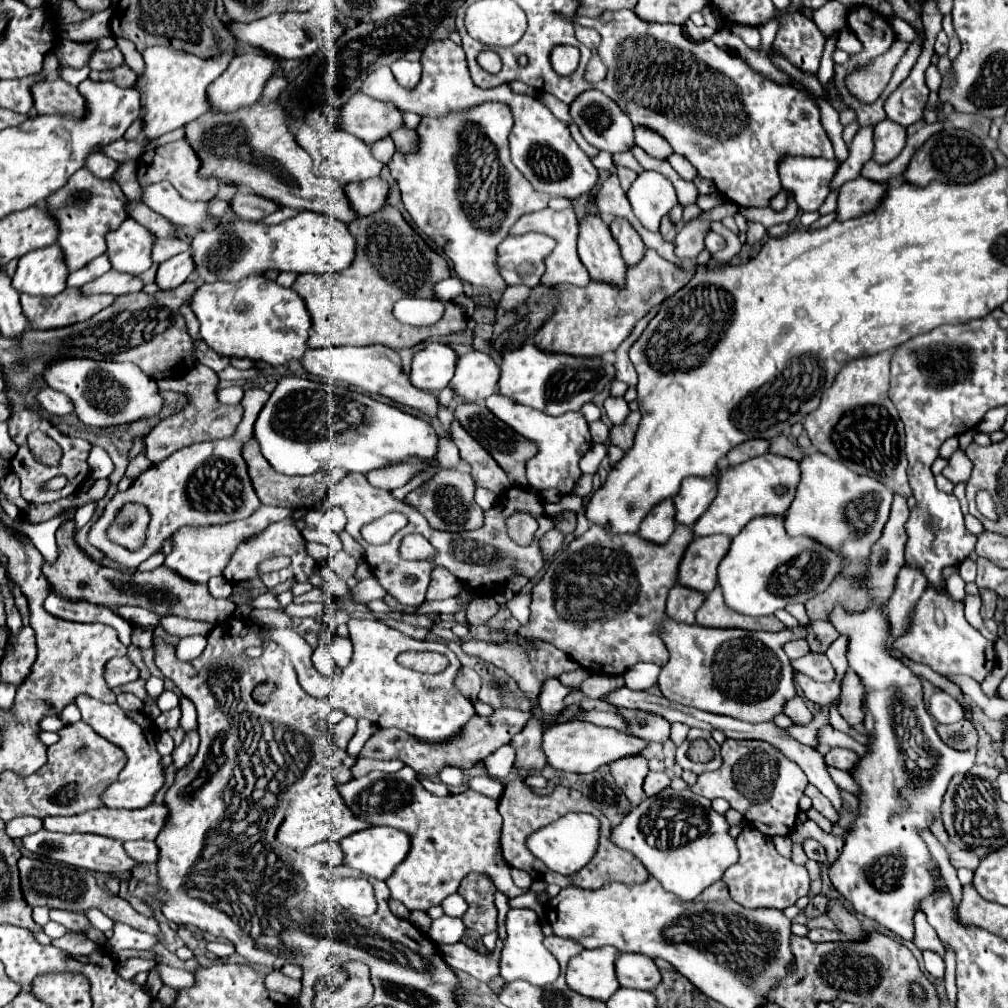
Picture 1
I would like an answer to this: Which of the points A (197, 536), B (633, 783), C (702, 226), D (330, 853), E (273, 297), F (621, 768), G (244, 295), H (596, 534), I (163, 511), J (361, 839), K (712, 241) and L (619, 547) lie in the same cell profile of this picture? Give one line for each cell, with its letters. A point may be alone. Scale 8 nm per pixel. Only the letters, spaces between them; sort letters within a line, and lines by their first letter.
A
B F
C
D
E G
H L
I
J
K

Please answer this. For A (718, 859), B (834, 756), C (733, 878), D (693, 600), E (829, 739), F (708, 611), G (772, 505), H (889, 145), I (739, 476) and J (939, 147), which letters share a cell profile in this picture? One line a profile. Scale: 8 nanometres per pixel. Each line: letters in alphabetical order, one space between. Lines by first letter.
A
B
C
D
E
F
G I
H
J

